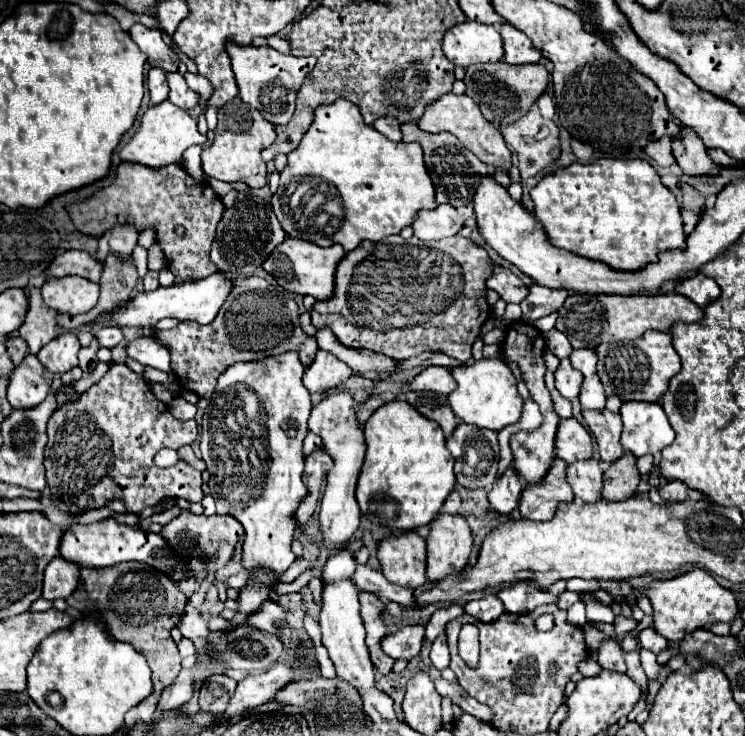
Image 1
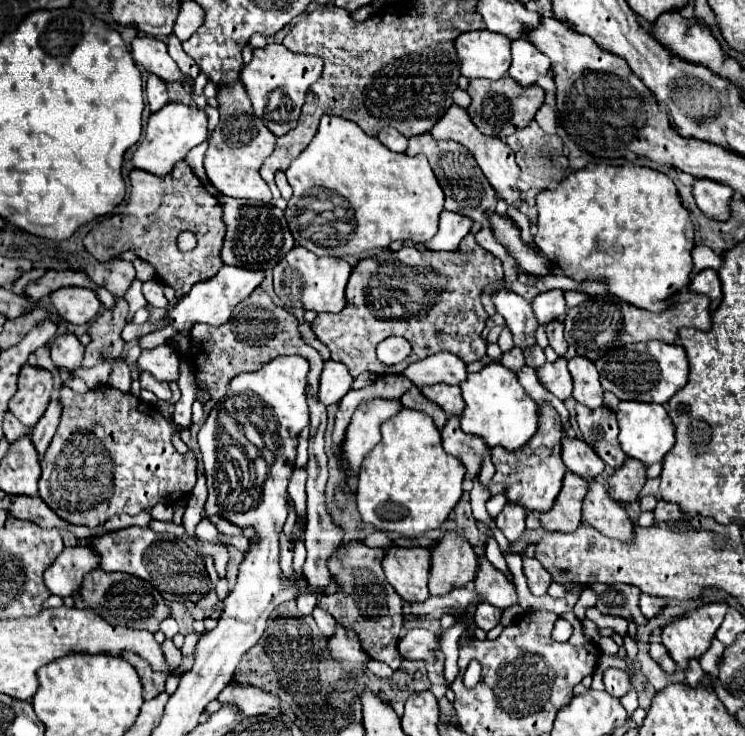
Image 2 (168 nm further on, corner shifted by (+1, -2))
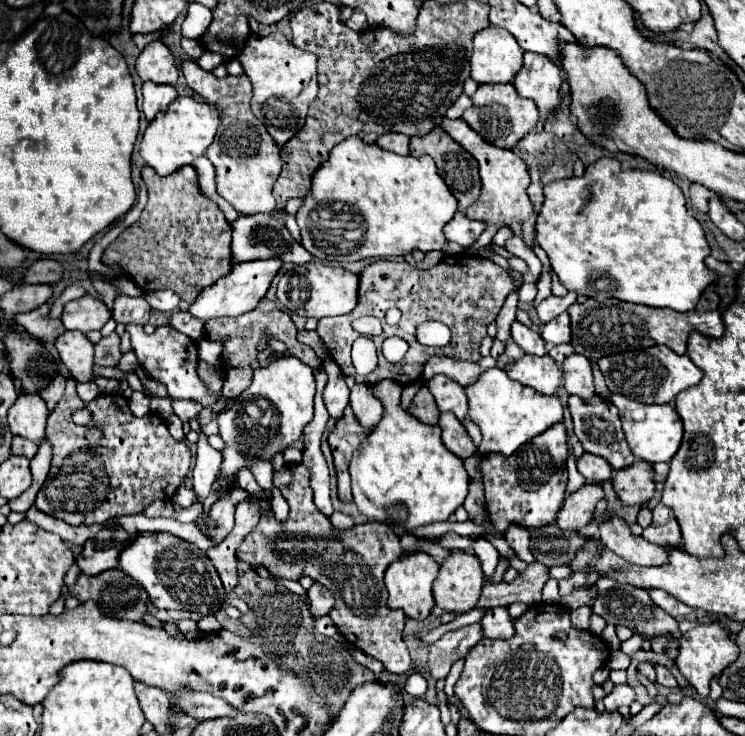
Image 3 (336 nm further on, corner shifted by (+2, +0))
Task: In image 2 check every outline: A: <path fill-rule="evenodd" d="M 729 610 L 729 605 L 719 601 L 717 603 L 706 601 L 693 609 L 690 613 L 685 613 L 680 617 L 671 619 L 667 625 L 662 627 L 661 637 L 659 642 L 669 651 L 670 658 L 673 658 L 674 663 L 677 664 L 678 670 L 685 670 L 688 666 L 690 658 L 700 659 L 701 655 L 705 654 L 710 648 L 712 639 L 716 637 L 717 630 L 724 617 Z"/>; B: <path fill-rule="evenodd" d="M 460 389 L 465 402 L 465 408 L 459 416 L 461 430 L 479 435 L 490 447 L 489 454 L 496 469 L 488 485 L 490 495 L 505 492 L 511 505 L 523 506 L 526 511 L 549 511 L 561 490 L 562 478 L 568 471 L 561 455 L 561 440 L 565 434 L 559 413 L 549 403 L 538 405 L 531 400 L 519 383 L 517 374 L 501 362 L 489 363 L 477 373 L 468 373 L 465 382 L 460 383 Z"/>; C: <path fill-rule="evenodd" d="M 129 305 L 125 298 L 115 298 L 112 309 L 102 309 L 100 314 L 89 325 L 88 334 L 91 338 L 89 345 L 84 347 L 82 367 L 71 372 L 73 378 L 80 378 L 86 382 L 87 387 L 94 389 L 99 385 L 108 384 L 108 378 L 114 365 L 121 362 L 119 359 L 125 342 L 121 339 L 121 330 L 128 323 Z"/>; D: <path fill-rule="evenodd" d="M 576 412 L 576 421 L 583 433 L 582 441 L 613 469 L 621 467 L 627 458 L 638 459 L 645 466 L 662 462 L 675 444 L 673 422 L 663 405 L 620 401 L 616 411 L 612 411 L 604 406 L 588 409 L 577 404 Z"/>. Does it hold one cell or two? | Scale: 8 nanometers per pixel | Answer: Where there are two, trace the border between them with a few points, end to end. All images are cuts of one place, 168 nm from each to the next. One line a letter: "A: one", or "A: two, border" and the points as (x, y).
A: one
B: two, border (538, 405), (537, 428), (531, 438), (513, 450), (502, 445), (490, 448)
C: two, border (118, 358), (103, 360), (90, 367), (82, 367)
D: two, border (616, 411), (615, 416), (619, 430), (617, 439), (627, 457)

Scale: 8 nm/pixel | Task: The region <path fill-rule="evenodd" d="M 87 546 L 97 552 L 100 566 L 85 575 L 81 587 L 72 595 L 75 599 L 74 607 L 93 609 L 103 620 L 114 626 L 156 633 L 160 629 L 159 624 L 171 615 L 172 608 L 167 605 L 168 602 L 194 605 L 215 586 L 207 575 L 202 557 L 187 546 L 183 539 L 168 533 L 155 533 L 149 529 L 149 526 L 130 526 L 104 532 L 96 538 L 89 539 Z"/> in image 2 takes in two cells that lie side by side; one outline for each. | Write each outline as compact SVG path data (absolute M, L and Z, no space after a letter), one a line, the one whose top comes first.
M130 526L104 532L89 539L87 546L97 552L100 569L106 572L123 572L144 579L159 590L166 602L194 605L215 586L207 575L202 557L187 546L183 539L168 533L155 533L149 526Z
M100 568L85 575L81 587L72 596L75 599L74 607L93 609L109 624L147 630L150 633L156 633L160 629L159 624L171 615L172 610L152 583L145 582L135 575L106 572Z

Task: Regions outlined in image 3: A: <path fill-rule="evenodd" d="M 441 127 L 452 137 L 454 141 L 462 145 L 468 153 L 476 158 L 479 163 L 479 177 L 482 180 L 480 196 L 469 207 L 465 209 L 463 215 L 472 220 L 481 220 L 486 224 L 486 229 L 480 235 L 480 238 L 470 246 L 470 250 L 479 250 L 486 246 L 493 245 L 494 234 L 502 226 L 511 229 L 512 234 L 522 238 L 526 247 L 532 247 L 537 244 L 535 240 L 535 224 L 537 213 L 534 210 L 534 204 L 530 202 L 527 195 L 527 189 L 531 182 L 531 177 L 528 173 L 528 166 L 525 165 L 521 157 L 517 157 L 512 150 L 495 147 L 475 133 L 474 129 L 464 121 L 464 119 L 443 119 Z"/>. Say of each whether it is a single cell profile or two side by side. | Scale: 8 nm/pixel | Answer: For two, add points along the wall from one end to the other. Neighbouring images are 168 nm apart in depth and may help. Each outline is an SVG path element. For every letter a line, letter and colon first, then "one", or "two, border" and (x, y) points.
A: one

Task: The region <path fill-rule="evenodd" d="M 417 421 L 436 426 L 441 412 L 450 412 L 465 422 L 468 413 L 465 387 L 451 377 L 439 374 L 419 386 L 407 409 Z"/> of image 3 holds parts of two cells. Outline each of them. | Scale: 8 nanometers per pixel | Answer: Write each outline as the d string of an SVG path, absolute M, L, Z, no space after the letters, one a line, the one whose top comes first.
M439 374L427 380L428 390L437 409L441 412L450 412L460 420L465 422L468 413L467 396L465 387L457 384L451 377Z
M427 385L419 386L419 391L412 398L407 411L417 421L432 426L438 424L438 419L441 414Z

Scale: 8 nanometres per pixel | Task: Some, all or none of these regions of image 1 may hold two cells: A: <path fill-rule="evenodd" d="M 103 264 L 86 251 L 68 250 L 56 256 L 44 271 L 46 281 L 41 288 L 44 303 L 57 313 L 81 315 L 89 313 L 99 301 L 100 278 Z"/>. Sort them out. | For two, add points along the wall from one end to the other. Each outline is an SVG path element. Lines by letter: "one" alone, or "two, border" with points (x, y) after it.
A: two, border (47, 280), (51, 278), (59, 279), (64, 275), (78, 275), (98, 283)

